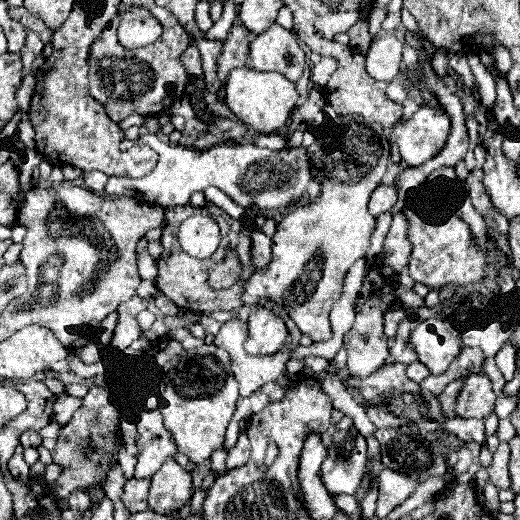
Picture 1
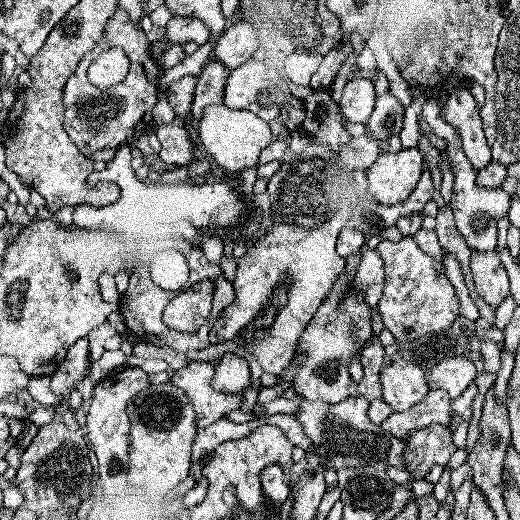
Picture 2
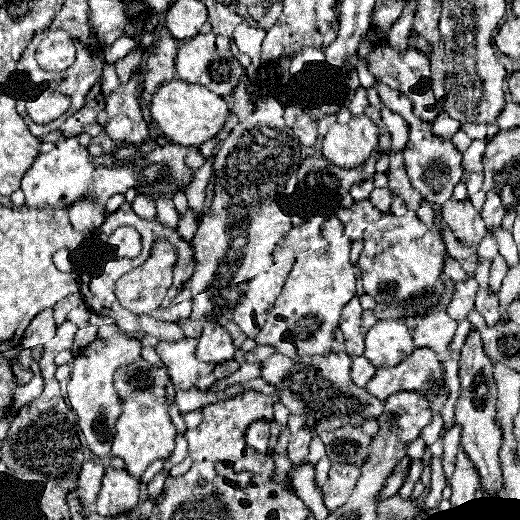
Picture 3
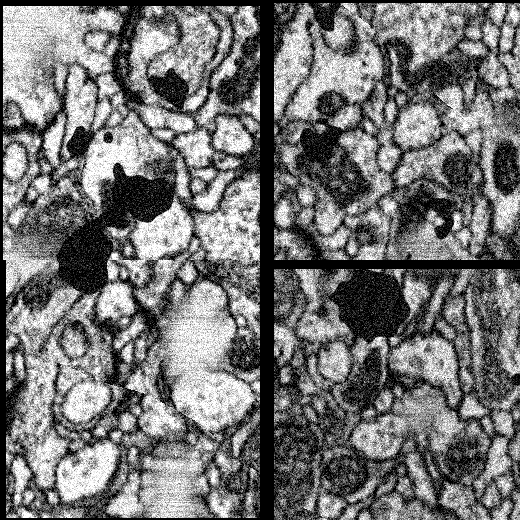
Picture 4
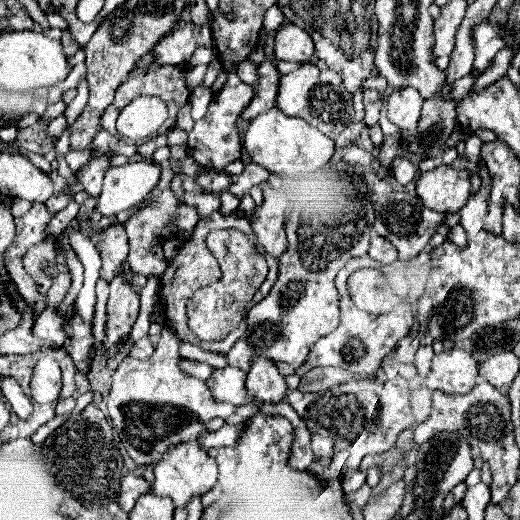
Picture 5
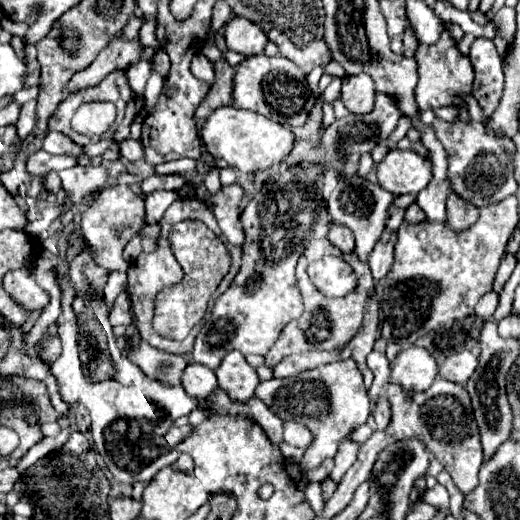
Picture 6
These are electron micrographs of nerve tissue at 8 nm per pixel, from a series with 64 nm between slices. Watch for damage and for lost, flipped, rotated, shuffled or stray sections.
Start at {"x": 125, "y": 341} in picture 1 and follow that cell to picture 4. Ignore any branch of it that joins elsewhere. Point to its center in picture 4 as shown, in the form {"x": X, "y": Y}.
{"x": 108, "y": 84}

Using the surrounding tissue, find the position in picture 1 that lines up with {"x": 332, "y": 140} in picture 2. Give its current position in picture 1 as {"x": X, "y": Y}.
{"x": 362, "y": 101}

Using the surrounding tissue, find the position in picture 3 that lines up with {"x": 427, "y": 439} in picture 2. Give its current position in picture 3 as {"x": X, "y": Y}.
{"x": 410, "y": 396}

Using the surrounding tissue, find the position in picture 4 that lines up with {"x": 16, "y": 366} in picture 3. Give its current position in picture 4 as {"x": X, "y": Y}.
{"x": 30, "y": 156}

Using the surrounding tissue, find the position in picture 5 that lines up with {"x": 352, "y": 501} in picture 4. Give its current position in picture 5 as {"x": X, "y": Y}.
{"x": 406, "y": 247}

